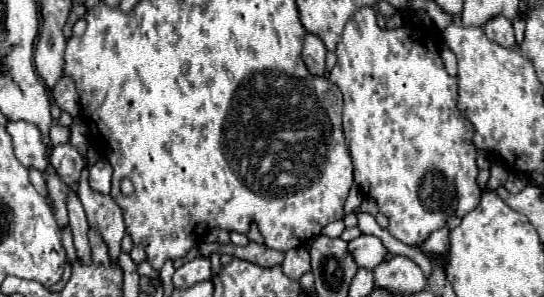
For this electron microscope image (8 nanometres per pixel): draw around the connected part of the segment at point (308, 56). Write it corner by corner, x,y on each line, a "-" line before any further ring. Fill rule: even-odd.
307,34
305,46
303,46
303,62
311,74
315,74
315,76
325,74
325,54
327,54
327,50
325,50
323,40
315,34

